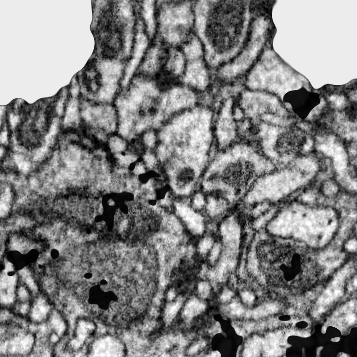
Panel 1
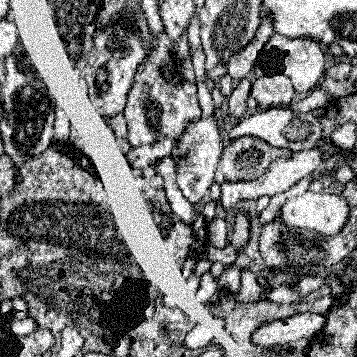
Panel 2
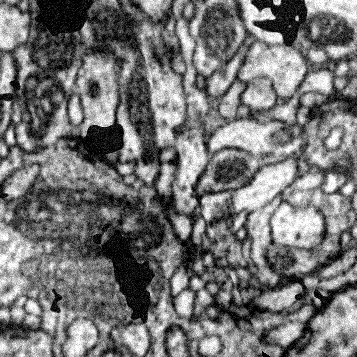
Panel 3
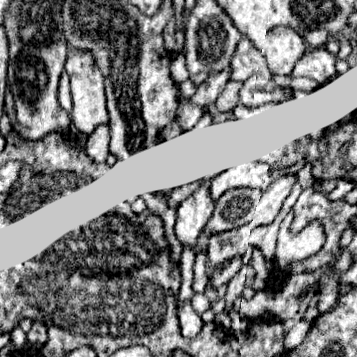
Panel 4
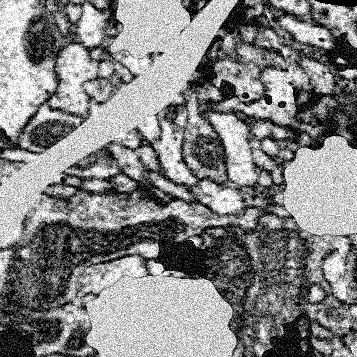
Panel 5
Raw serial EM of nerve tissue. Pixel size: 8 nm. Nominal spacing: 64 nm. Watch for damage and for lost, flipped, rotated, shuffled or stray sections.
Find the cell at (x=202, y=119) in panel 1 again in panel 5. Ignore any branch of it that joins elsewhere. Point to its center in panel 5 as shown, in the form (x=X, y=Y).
(x=224, y=200)

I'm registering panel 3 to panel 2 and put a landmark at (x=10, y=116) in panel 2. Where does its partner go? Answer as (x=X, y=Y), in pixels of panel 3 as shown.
(x=21, y=111)

